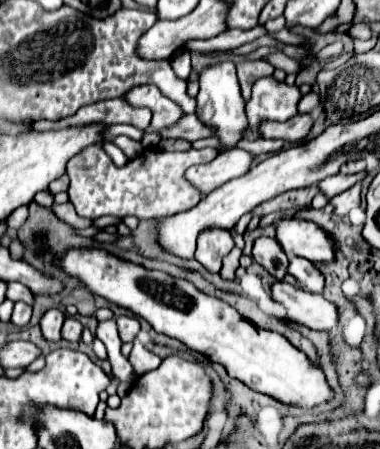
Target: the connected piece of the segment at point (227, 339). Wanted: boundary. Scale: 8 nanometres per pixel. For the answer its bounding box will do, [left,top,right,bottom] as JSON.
[37,237,331,409]

